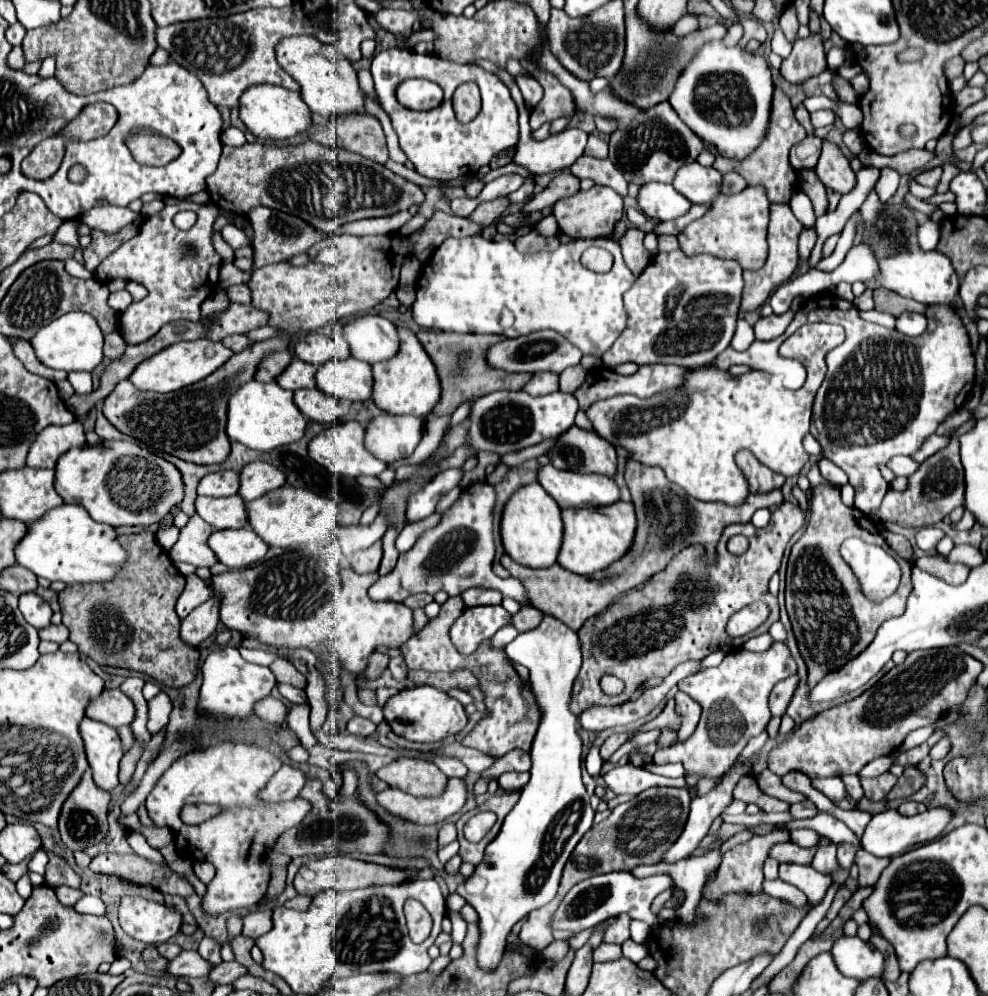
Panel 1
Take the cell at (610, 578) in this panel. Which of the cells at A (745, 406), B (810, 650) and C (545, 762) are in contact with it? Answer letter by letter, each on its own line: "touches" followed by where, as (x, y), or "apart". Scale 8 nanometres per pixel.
A: touches (685, 490)
B: apart
C: touches (563, 623)

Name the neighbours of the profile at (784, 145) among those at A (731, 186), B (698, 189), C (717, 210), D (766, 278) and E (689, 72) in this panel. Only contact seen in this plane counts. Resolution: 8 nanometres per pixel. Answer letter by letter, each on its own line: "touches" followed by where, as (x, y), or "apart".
A: touches (738, 173)
B: touches (717, 169)
C: touches (765, 190)
D: touches (779, 203)
E: touches (758, 143)

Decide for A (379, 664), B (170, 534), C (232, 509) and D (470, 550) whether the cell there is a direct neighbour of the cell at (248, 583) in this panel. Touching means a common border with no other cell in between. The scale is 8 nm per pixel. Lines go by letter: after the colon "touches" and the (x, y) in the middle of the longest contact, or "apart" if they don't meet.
A: touches (368, 662)
B: apart
C: apart
D: touches (380, 600)

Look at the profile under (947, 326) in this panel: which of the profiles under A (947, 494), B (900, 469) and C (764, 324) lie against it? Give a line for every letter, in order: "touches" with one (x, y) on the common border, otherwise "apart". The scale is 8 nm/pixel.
A: touches (880, 503)
B: touches (897, 456)
C: touches (774, 337)

